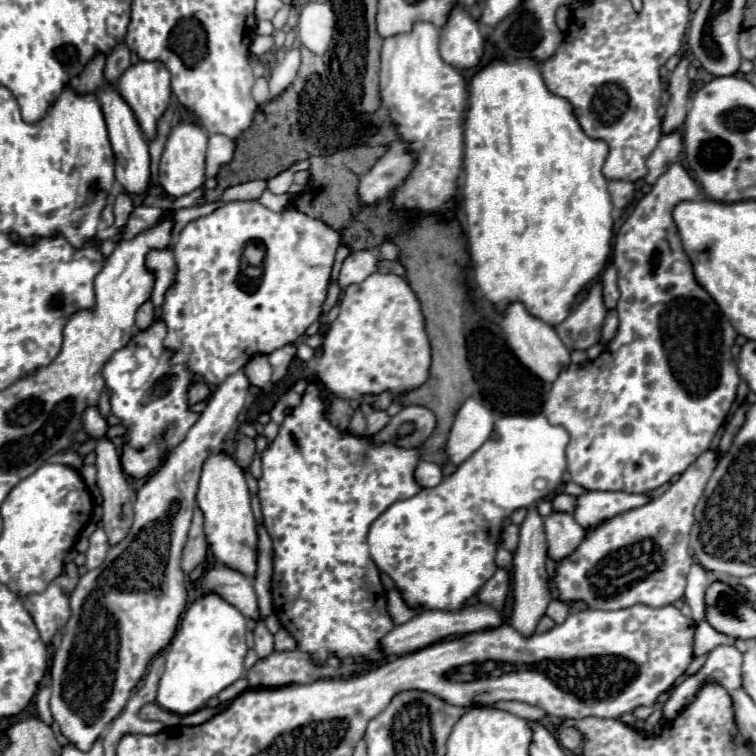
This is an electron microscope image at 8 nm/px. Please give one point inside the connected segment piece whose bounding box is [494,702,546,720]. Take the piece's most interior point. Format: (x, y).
(526, 711)

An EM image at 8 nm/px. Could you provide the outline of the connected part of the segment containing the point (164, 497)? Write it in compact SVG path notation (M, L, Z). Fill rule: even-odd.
M238 370L238 374L226 378L226 382L222 382L222 386L218 386L210 394L210 398L206 400L206 408L200 412L200 418L190 428L186 438L166 454L158 470L138 490L134 502L134 522L128 536L108 550L108 556L102 566L98 566L96 570L88 570L78 580L70 596L72 616L64 628L64 638L54 654L50 670L52 672L50 710L54 722L60 726L60 734L68 740L68 744L76 746L82 752L88 752L92 744L98 738L102 738L104 730L116 720L116 716L126 706L130 692L144 676L148 662L162 648L168 646L176 632L176 624L188 602L184 574L180 570L180 556L188 538L192 512L196 506L200 468L210 452L220 450L224 438L236 426L236 418L244 408L248 388L250 388L248 376L244 374L244 370Z

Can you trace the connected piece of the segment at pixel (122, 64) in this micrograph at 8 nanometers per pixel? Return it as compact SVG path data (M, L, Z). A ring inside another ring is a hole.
M122 42L112 48L112 52L106 58L106 68L104 68L104 80L110 84L116 84L120 74L130 66L130 50Z

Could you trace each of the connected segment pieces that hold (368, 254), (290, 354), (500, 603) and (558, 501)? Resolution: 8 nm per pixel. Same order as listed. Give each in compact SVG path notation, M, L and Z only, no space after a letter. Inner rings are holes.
M360 250L360 252L352 252L346 260L344 266L338 274L338 282L342 288L354 284L354 282L362 282L364 278L368 278L372 272L378 270L378 264L382 262L382 254L376 250Z
M304 338L296 340L294 344L288 344L288 346L280 348L280 350L276 350L276 352L272 352L272 354L268 356L268 358L270 358L270 364L272 364L272 370L274 370L272 382L278 382L278 380L288 372L288 366L290 366L290 362L292 362L292 358L294 358L294 354L296 354L296 346L298 346L300 342L304 342Z
M498 568L494 576L482 586L478 592L478 600L486 604L494 604L496 608L504 608L504 602L510 594L510 572L506 568Z
M558 494L554 500L554 512L574 512L574 506L576 506L576 498L574 496L568 496L568 494Z

